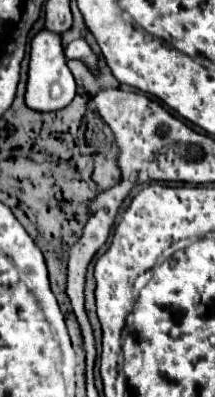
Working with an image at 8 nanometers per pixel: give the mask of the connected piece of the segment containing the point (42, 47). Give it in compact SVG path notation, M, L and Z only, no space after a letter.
M42 28L30 42L30 70L26 88L26 106L38 112L54 112L70 104L76 96L76 82L66 66L66 56L62 48L62 36Z

